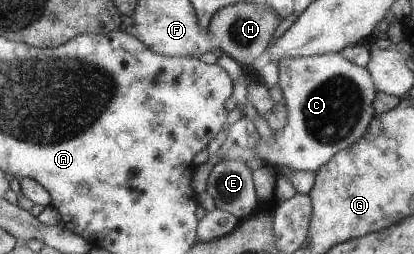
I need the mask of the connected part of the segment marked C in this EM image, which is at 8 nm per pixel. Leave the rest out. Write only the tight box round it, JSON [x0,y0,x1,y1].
[254,53,379,171]

